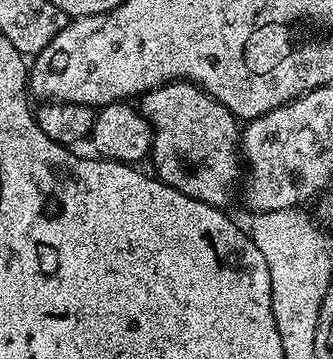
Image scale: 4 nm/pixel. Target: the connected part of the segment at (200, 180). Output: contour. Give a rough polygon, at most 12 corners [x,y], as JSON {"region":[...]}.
{"region":[[185,80],[144,92],[154,175],[226,209],[241,124]]}

